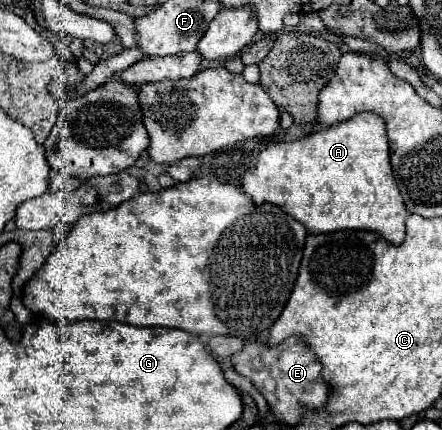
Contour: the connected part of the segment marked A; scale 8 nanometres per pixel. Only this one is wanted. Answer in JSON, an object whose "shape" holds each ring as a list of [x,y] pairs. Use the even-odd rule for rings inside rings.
{"shape":[[[361,112],[301,140],[275,142],[257,150],[255,166],[243,176],[243,190],[255,204],[277,204],[311,234],[373,230],[393,244],[405,238],[407,208],[391,172],[387,126],[379,114]]]}

